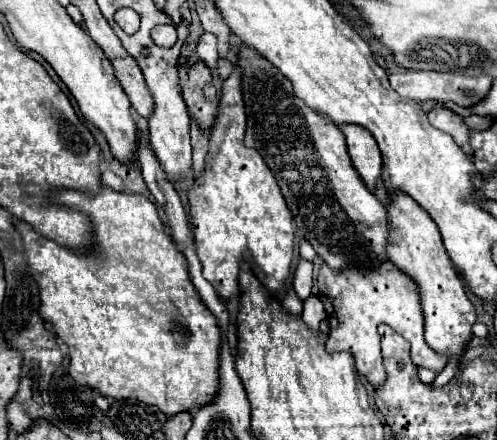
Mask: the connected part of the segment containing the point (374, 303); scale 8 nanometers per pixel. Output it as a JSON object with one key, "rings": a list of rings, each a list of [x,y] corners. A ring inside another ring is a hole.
{"rings":[[[385,262],[381,268],[373,272],[363,270],[347,270],[347,272],[331,272],[325,264],[317,276],[319,282],[319,300],[325,306],[329,320],[329,340],[325,350],[329,354],[335,352],[351,352],[355,358],[357,372],[367,378],[373,388],[379,388],[387,374],[381,364],[381,350],[377,338],[377,326],[387,324],[395,332],[399,332],[411,344],[411,362],[417,368],[427,368],[439,374],[445,368],[445,358],[435,354],[423,340],[423,312],[419,304],[419,294],[413,280],[399,272],[391,262]]]}

